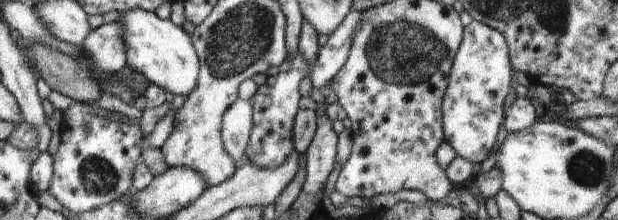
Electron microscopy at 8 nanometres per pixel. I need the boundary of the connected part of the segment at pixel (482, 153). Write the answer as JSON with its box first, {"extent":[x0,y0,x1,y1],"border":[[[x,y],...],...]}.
{"extent":[442,20,512,163],"border":[[[473,20],[468,33],[463,33],[464,49],[456,52],[456,69],[450,73],[450,84],[443,97],[442,131],[445,142],[457,156],[472,163],[489,163],[488,155],[494,151],[498,131],[504,119],[504,99],[512,89],[512,62],[508,57],[508,44],[503,33]]]}

